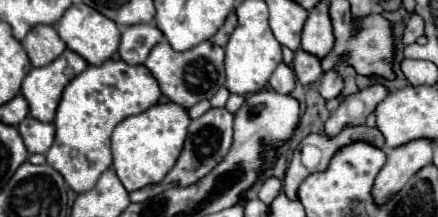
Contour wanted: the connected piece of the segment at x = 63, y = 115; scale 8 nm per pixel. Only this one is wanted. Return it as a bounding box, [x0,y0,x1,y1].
[47,60,161,192]

